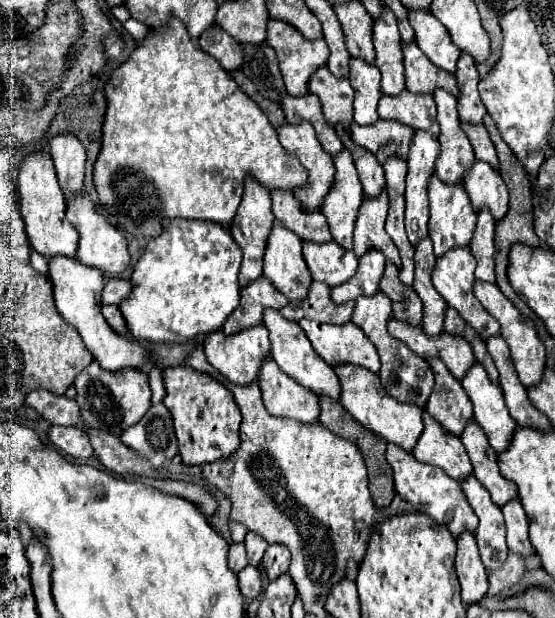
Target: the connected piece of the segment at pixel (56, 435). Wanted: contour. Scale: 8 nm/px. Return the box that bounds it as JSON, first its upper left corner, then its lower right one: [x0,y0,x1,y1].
[48,425,92,459]

